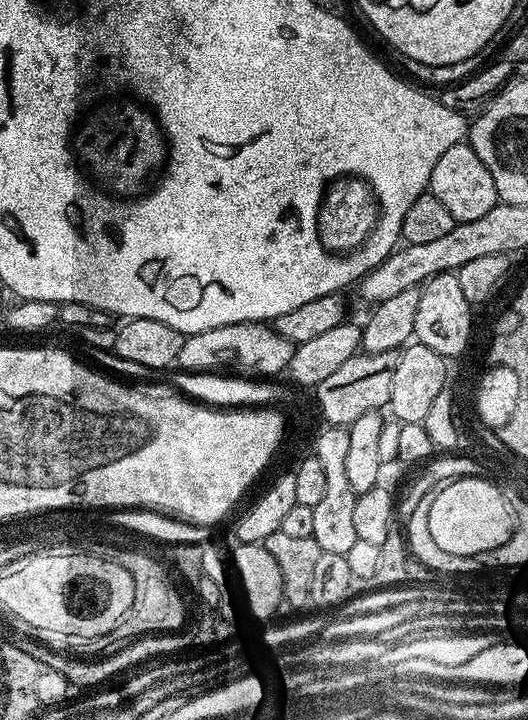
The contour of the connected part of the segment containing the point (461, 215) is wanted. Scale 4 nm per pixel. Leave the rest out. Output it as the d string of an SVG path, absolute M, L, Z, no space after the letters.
M472 142L450 146L450 150L446 150L446 154L438 158L438 162L434 162L426 191L434 194L434 198L438 198L438 202L442 202L446 210L450 210L457 224L485 217L490 210L502 203L498 178L494 178L490 162L486 162L486 158Z

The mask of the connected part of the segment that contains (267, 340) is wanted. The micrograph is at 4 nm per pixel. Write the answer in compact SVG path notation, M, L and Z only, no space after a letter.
M251 316L248 319L231 320L230 322L218 323L214 326L206 326L197 332L187 333L181 339L178 350L174 357L176 368L185 373L219 373L221 370L238 370L234 368L253 368L253 373L280 372L291 365L296 353L297 341L289 334L277 327L275 319L266 316Z

